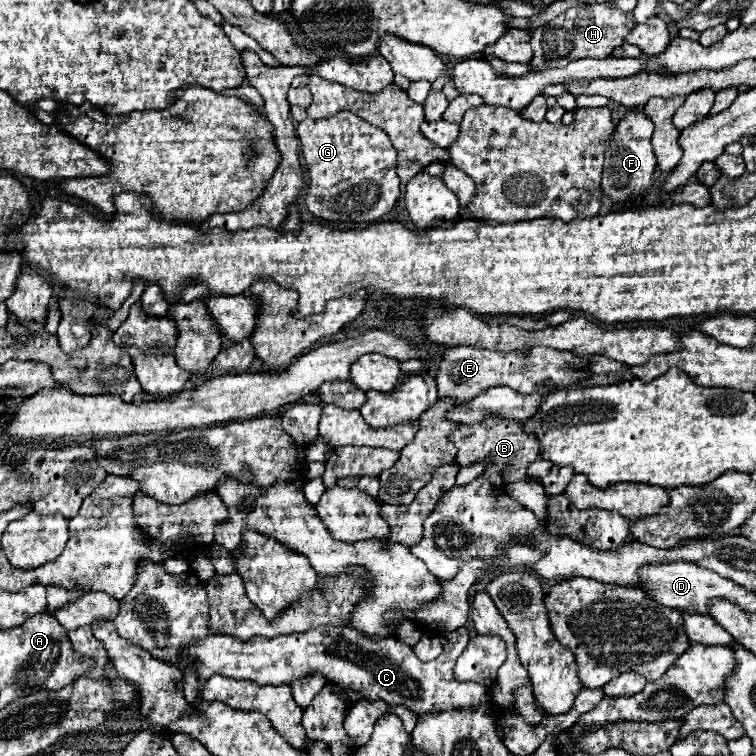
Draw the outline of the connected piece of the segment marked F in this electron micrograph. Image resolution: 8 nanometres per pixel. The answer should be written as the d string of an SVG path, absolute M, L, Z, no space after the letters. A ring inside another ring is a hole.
M630 112L620 118L616 126L616 136L606 150L604 170L602 170L602 192L614 202L626 202L636 196L642 196L652 188L652 176L656 170L656 158L650 144L654 124L646 118L644 112Z

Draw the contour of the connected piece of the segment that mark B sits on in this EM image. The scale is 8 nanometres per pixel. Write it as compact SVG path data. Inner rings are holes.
M490 416L482 424L472 424L472 426L462 424L456 432L450 434L450 440L458 448L456 462L460 466L472 466L476 462L484 462L486 470L482 476L494 488L502 488L506 480L524 480L528 466L538 458L538 452L540 452L540 444L536 436L526 434L520 428L520 422L504 420L498 416Z

